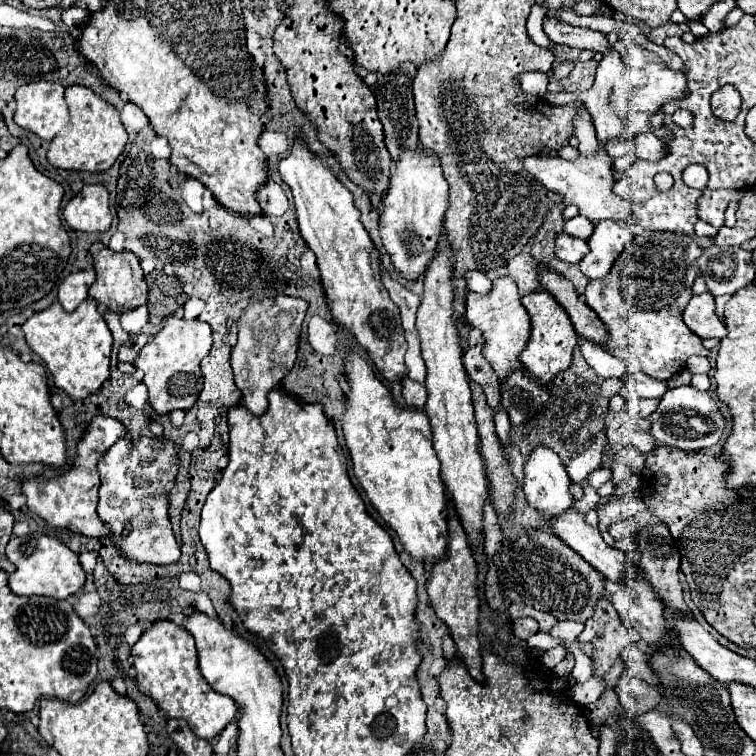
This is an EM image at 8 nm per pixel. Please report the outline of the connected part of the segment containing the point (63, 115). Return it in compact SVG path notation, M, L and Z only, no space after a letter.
M38 81L22 85L16 91L16 105L14 121L40 139L52 141L68 123L64 87L58 83Z

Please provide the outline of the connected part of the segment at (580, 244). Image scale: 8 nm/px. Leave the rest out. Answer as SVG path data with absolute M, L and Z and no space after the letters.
M562 233L562 235L558 235L554 251L556 251L560 261L580 263L584 259L584 255L588 253L588 243L582 241L582 239L576 239L576 237L570 237L570 235Z

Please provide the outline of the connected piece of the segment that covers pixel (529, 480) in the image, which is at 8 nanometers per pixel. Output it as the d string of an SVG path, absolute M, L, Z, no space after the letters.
M546 445L532 447L532 451L530 451L530 455L528 455L526 463L524 463L524 485L522 485L530 507L538 509L546 517L560 515L562 511L566 511L568 507L574 505L574 497L570 495L568 487L570 487L570 477L566 473L564 463L558 457L558 453L554 453Z

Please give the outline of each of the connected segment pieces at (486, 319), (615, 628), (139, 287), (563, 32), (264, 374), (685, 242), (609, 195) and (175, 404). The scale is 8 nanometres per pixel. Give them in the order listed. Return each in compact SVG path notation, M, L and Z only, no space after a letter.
M512 277L494 279L492 289L486 295L468 291L464 317L466 317L468 325L478 327L484 333L484 337L486 337L484 355L500 379L504 379L506 373L510 373L514 369L522 369L518 355L526 347L526 341L530 337L530 317L520 303L520 293L518 293L518 287Z
M600 599L594 607L594 615L584 623L584 631L578 637L580 641L590 641L594 645L594 675L606 679L606 689L616 687L624 663L620 659L622 649L630 643L628 629L622 623L618 611L608 599Z
M92 243L90 253L94 257L94 269L96 269L96 281L90 287L88 295L96 299L98 303L106 305L110 311L124 313L128 309L134 309L138 305L144 305L148 299L148 285L144 283L144 273L140 269L140 261L130 251L112 251L104 243Z
M546 19L544 31L552 43L578 47L578 49L592 49L592 51L600 51L600 53L610 49L610 43L606 41L606 37L602 33L592 31L592 29L586 31L580 27L572 27L572 25L560 23L558 19Z
M278 295L274 299L252 299L238 319L238 343L232 349L230 365L234 369L234 383L242 391L242 403L254 415L262 415L268 409L266 395L276 389L296 361L306 309L308 303L304 299Z
M638 233L624 253L614 261L610 273L588 283L584 301L596 311L608 329L606 349L630 347L642 363L642 371L654 379L668 381L686 367L690 355L708 355L702 339L682 321L682 311L692 297L692 283L698 275L696 259L702 249L688 235Z
M600 143L600 147L592 155L578 155L574 161L566 161L562 157L550 157L550 155L530 155L528 159L522 159L526 173L530 173L550 191L558 193L564 205L576 205L580 215L588 217L592 223L598 223L602 219L622 221L632 215L632 203L620 199L612 191L614 185L612 163L614 159L606 153L606 143Z
M168 317L162 331L156 333L138 353L134 365L144 371L142 381L148 387L150 405L154 407L156 413L166 415L174 409L190 409L196 403L204 387L200 363L210 353L210 345L212 345L212 329L208 327L208 323L200 319L186 321L178 317Z

